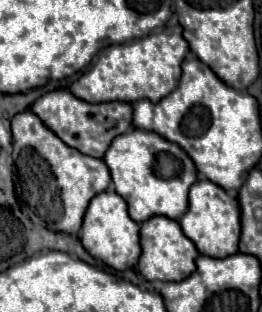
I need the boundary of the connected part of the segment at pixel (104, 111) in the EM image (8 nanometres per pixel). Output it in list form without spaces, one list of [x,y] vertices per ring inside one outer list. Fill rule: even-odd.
[[[54,90],[44,96],[40,96],[30,110],[50,128],[66,146],[76,148],[78,152],[92,156],[92,158],[102,158],[104,152],[108,150],[110,142],[132,130],[132,104],[124,102],[104,102],[104,104],[88,104],[84,100],[78,100],[72,96],[68,90]]]

